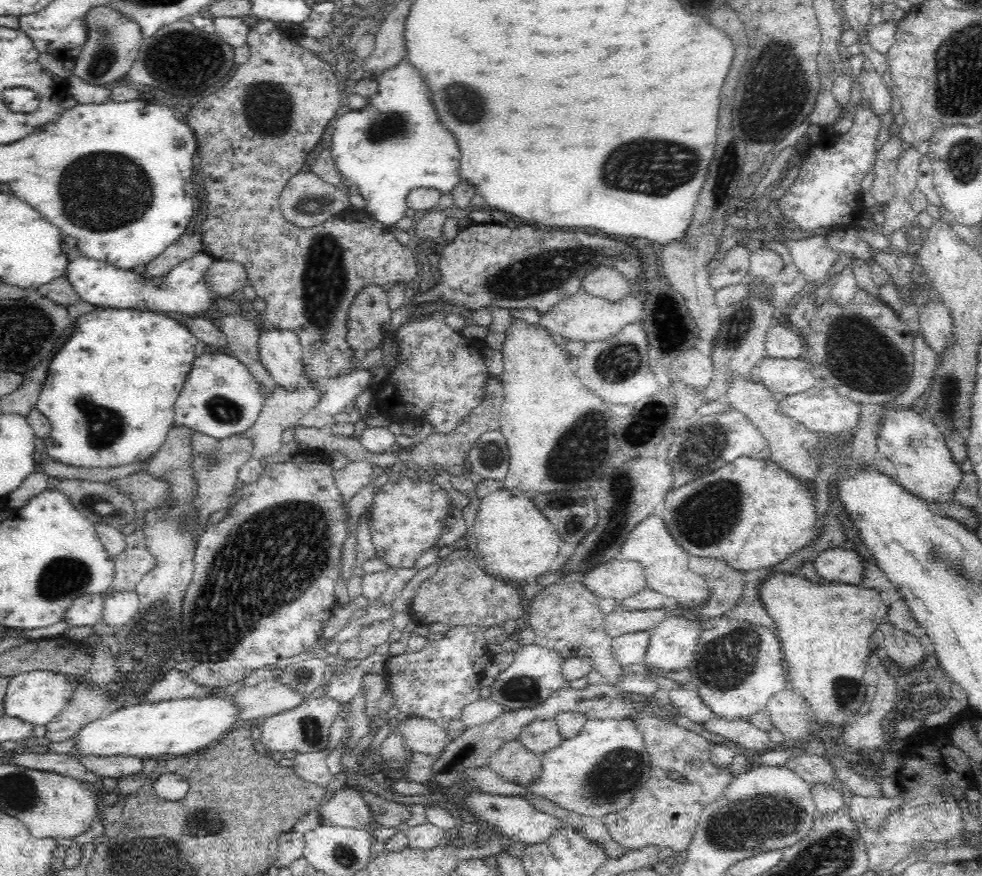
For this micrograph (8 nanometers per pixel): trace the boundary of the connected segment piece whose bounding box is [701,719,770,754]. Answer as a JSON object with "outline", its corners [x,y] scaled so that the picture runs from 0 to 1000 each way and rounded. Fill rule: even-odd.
{"outline":[[[725,821],[714,828],[721,836],[737,840],[741,846],[745,846],[746,853],[759,853],[773,861],[780,857],[780,852],[784,847],[781,836],[767,829],[763,823]]]}

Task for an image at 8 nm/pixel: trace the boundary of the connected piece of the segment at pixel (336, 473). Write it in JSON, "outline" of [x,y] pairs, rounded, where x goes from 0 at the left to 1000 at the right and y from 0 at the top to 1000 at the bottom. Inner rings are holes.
{"outline":[[[356,526],[349,535],[338,537],[338,545],[350,571],[356,571],[370,556],[379,553],[382,531],[375,526]]]}

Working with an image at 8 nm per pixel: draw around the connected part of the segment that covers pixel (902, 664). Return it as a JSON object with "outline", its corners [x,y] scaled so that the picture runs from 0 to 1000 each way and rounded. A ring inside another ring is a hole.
{"outline":[[[901,708],[887,724],[885,739],[901,747],[914,763],[929,763],[945,747],[944,734]]]}

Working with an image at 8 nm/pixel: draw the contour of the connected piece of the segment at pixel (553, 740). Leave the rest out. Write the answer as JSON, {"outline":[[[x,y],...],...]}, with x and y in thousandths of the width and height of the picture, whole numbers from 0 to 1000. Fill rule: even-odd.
{"outline":[[[564,821],[546,822],[532,832],[527,845],[540,858],[554,861],[573,849],[574,842],[568,834]]]}

